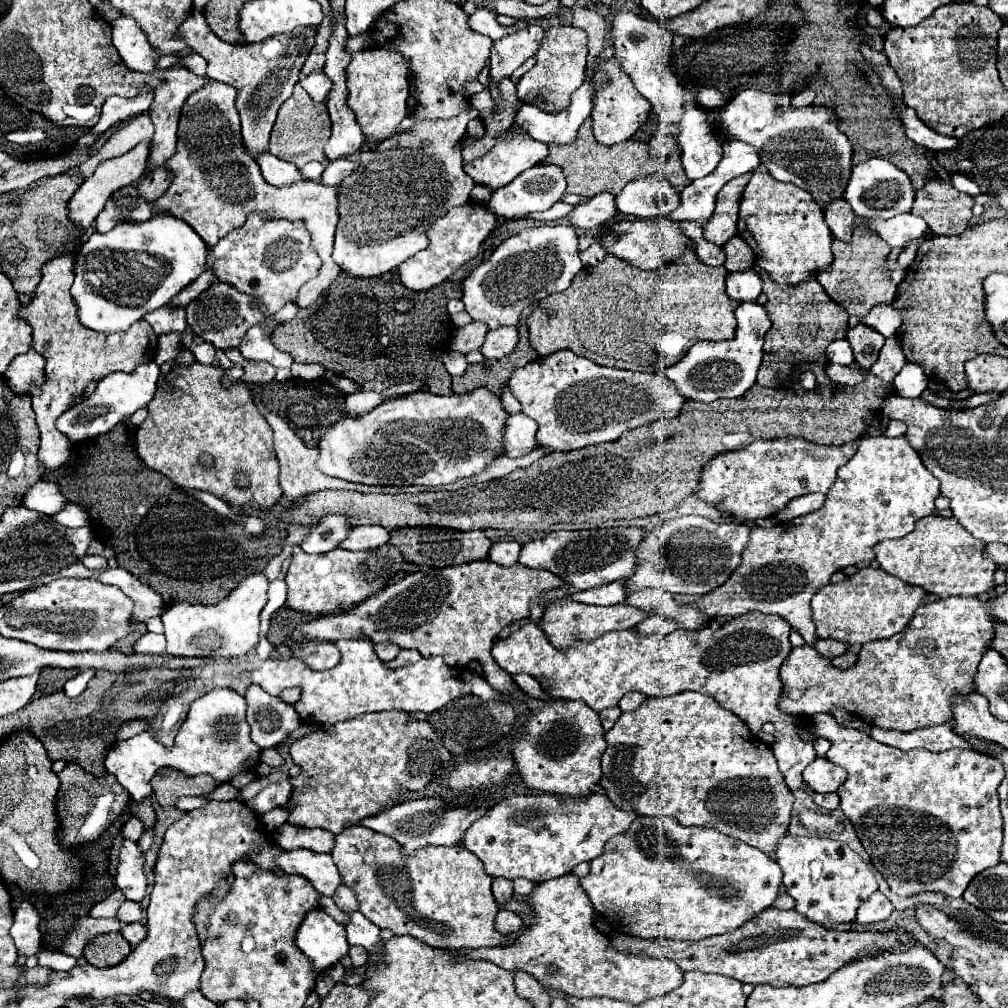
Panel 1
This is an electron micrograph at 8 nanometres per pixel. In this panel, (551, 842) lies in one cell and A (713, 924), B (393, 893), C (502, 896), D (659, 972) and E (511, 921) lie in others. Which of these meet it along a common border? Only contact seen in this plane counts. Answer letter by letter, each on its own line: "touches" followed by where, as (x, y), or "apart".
A: touches (614, 836)
B: touches (477, 858)
C: touches (502, 877)
D: touches (553, 878)
E: apart

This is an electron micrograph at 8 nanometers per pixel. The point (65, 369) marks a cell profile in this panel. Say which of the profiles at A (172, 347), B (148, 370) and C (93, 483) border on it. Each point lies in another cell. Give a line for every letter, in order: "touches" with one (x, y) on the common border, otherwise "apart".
A: touches (156, 348)
B: touches (59, 417)
C: touches (63, 463)

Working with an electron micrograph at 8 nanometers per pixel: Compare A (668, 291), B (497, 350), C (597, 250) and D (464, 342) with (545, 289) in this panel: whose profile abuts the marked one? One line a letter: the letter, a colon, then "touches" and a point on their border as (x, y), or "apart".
A: touches (565, 289)
B: touches (503, 326)
C: touches (580, 259)
D: touches (482, 322)

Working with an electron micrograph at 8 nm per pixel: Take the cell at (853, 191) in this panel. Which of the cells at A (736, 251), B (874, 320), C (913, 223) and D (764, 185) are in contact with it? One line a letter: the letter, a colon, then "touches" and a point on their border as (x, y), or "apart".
A: apart
B: apart
C: touches (883, 218)
D: apart

